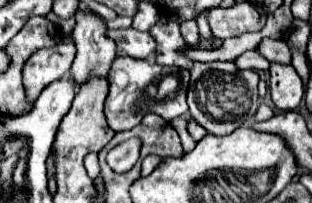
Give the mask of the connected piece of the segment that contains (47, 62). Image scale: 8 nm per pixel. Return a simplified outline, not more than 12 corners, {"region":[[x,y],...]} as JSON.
{"region":[[74,40],[30,56],[24,86],[30,102],[52,80],[68,74],[76,56]]}

